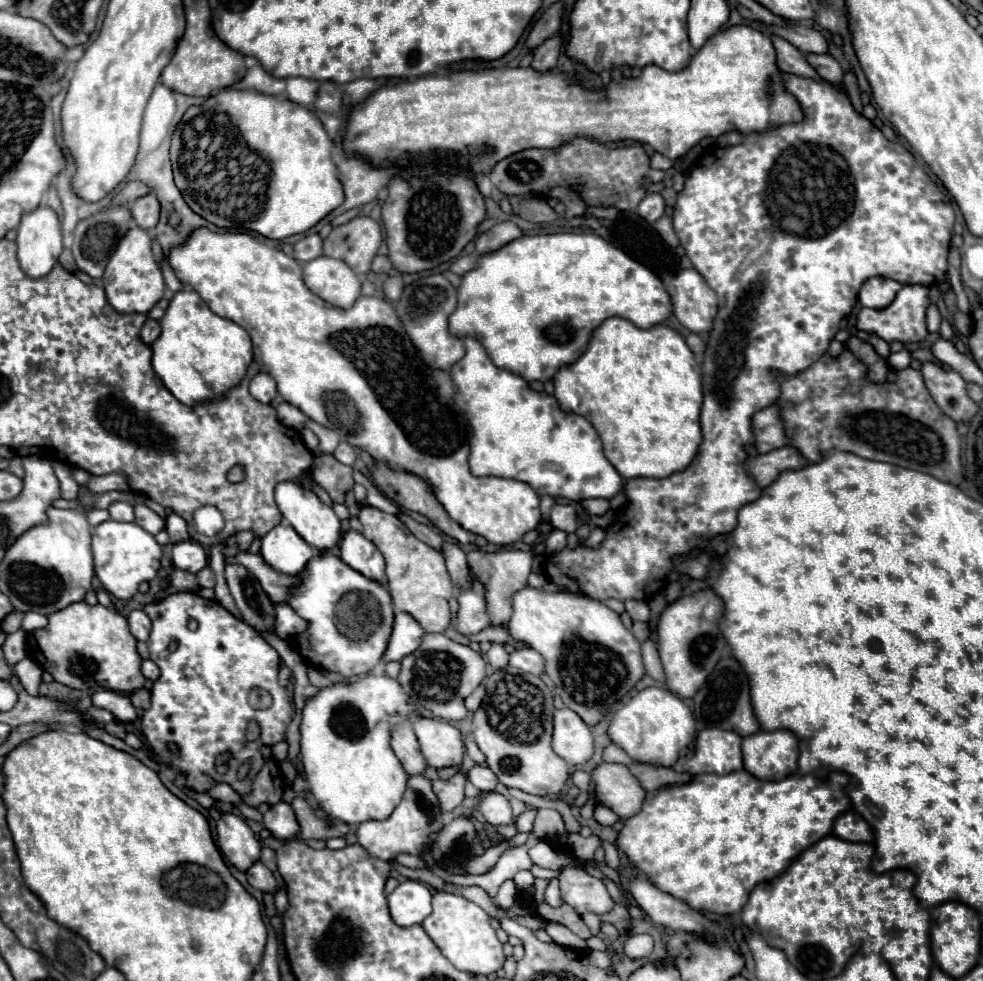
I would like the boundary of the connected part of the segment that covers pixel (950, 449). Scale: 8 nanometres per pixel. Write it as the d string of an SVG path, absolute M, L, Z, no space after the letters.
M844 350L838 358L830 358L828 354L824 354L808 370L796 376L782 376L780 388L782 388L782 396L778 404L782 406L786 434L792 438L794 446L800 450L800 454L808 462L820 462L824 450L840 448L844 452L852 452L868 460L890 462L902 468L926 472L936 476L938 480L944 480L956 486L962 482L960 436L956 432L956 424L948 416L940 414L942 410L934 404L932 396L926 392L922 374L918 370L914 368L898 370L896 382L888 382L882 386L872 384L866 380L866 368L854 358L852 352Z

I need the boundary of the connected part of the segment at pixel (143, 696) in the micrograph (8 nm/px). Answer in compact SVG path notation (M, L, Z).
M142 688L142 690L134 692L134 694L130 694L130 700L132 700L134 708L138 708L142 712L142 710L146 710L150 706L150 692L146 688Z

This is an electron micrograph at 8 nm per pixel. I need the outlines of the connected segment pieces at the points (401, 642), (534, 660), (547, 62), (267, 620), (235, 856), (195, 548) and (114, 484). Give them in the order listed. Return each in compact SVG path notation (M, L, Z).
M396 612L392 636L390 636L390 642L388 642L388 650L386 650L382 660L384 662L390 662L390 660L400 662L404 656L408 656L410 652L414 652L418 648L422 636L424 636L422 626L410 614Z
M524 650L524 656L510 656L508 667L504 670L512 670L518 674L536 674L540 676L544 672L542 668L542 656L538 656L538 652L534 650Z
M552 36L548 38L542 46L538 46L534 50L534 60L532 60L532 68L540 74L556 68L556 60L560 54L560 46L562 46L562 38L560 36Z
M226 564L226 582L244 622L258 632L274 630L274 608L270 608L270 598L242 564Z
M222 812L216 822L216 836L222 856L238 870L244 872L254 860L260 858L260 842L242 816Z
M184 540L184 542L174 544L172 564L178 570L186 570L186 572L196 574L196 572L200 572L208 564L208 558L206 558L204 548L198 542Z
M106 474L106 476L92 476L88 488L92 488L92 492L108 492L108 490L124 492L130 490L130 482L128 476L124 474Z

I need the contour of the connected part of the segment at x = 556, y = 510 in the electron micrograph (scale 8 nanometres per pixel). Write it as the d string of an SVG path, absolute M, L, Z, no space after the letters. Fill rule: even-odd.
M554 504L550 510L552 526L564 532L576 532L578 520L576 520L576 508L572 504Z

